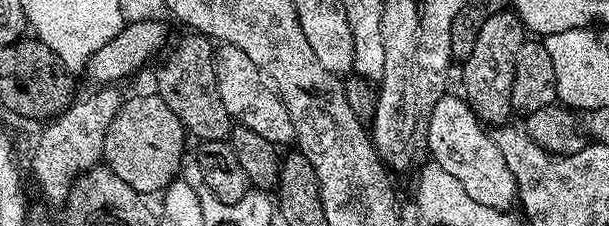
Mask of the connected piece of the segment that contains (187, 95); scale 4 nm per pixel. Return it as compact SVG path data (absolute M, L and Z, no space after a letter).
M188 33L188 36L167 52L168 60L156 75L159 97L174 109L174 117L182 124L189 136L197 135L197 140L227 140L231 136L234 120L231 113L222 105L222 97L216 80L216 57L213 40L207 35Z

